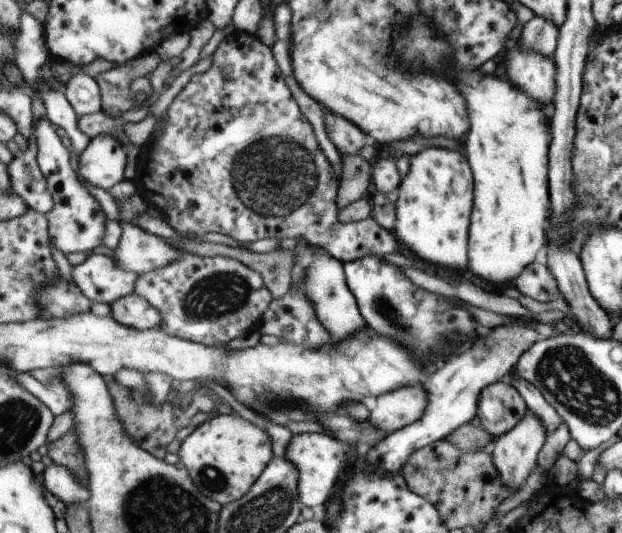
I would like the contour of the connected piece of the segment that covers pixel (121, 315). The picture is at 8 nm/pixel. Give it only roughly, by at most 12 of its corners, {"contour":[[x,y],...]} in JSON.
{"contour":[[136,292],[110,306],[122,325],[160,328],[162,312]]}

